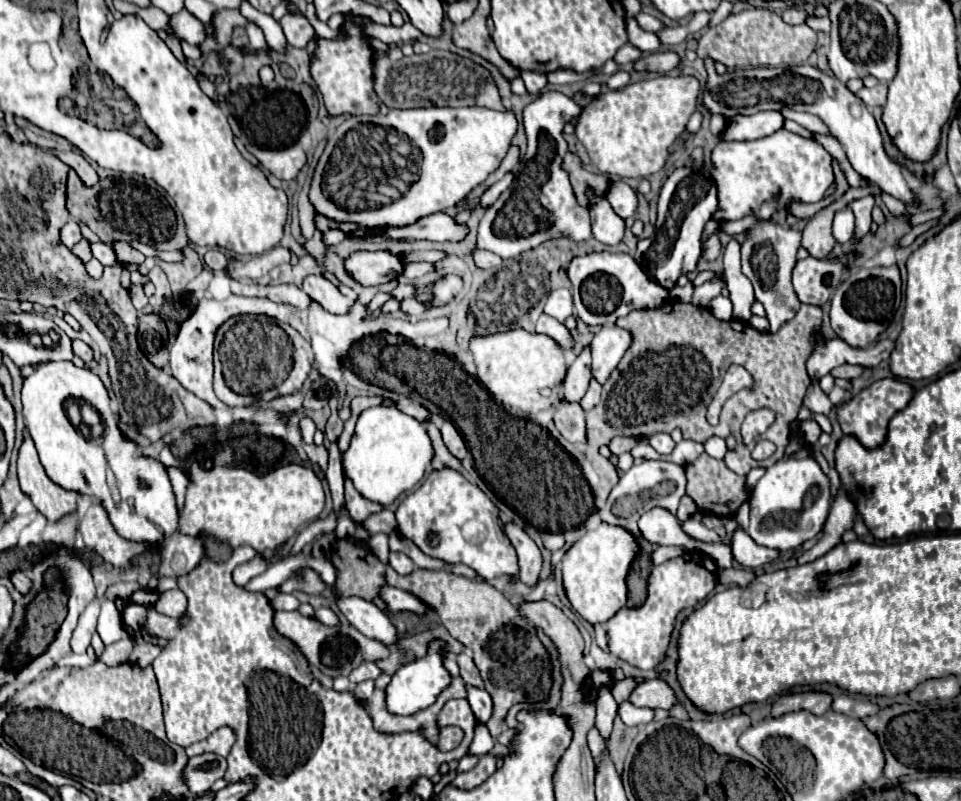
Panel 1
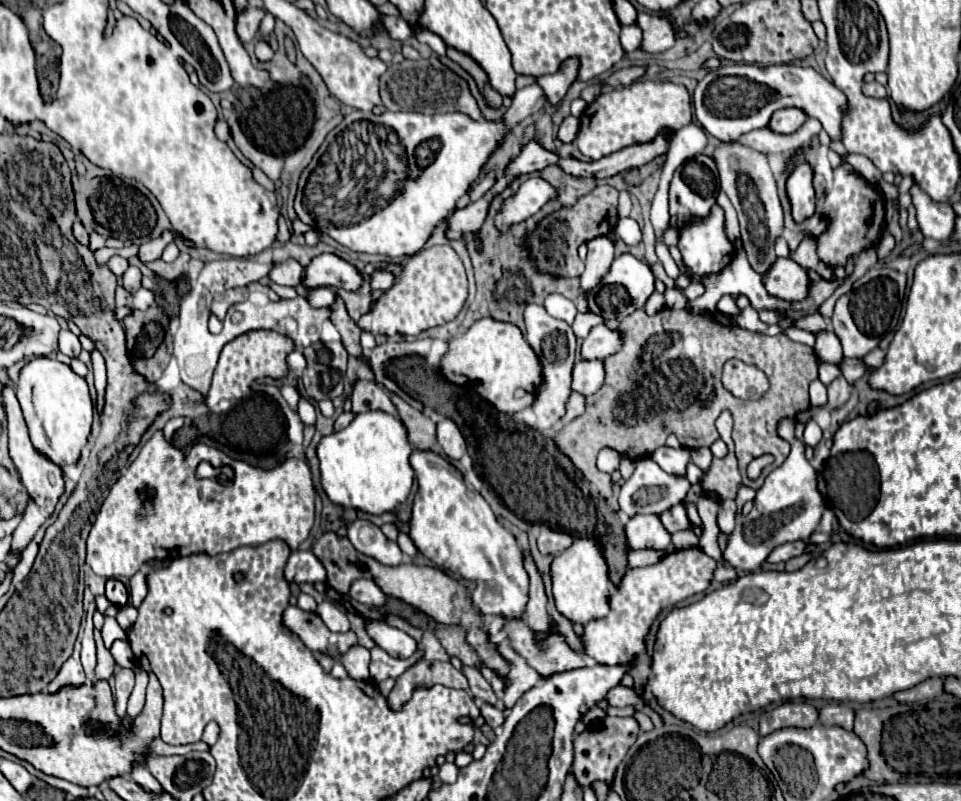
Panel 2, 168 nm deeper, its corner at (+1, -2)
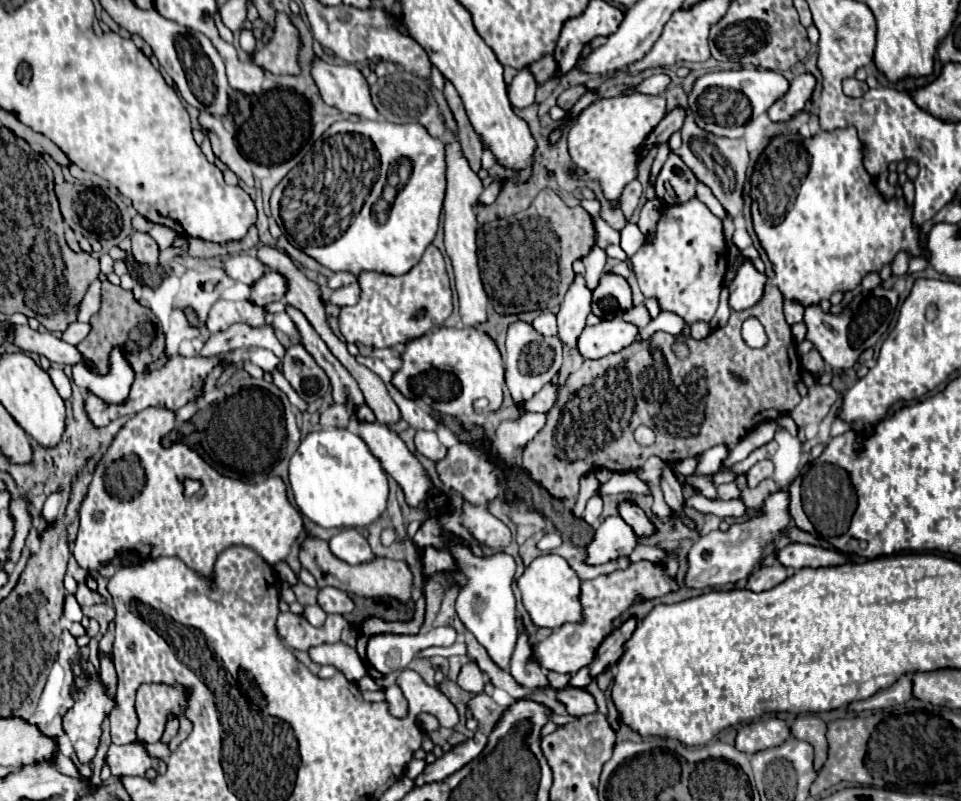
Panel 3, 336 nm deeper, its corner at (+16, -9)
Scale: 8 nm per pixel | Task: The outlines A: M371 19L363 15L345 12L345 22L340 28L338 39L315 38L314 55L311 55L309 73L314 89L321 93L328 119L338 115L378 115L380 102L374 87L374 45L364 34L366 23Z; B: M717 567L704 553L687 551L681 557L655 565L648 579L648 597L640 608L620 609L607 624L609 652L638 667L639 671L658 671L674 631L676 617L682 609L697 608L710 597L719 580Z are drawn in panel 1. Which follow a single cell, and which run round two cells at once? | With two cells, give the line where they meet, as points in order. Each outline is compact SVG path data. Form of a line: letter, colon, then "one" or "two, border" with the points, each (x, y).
A: one
B: one

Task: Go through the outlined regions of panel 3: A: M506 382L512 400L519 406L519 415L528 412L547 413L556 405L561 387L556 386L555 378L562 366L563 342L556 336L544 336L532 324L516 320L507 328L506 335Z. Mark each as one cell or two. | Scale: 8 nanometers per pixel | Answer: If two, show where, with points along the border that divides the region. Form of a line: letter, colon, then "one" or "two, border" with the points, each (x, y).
A: two, border (554, 382), (545, 384), (521, 405), (525, 412)

